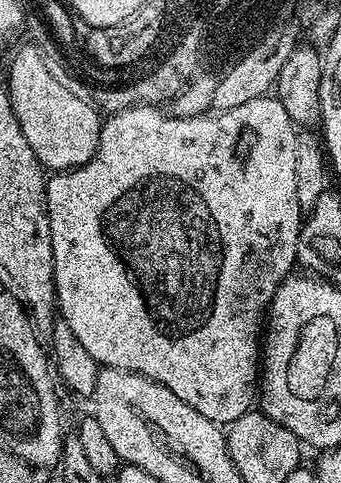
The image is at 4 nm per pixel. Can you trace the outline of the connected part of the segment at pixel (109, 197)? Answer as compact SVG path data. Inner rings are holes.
M273 95L260 97L251 103L243 103L240 107L231 107L220 111L201 111L198 112L198 117L165 117L164 111L164 108L156 105L141 105L139 110L124 109L112 114L102 124L99 147L95 151L93 158L87 164L78 167L78 169L54 172L46 180L45 206L47 207L49 226L51 227L53 282L57 288L56 308L59 310L60 320L65 321L67 327L71 327L71 331L75 333L75 339L79 339L79 343L83 345L83 351L87 351L87 355L91 355L91 359L95 359L98 366L106 369L122 369L128 373L143 375L146 382L153 384L154 381L157 384L154 386L160 387L162 390L170 389L175 391L175 395L179 395L179 399L183 399L183 403L195 407L195 411L199 411L199 415L211 419L217 425L228 427L232 425L235 419L239 419L244 413L250 412L254 408L255 386L259 381L259 342L263 337L263 318L273 301L275 291L281 286L282 281L294 272L297 265L297 244L299 243L303 220L303 211L299 207L299 199L295 199L295 139L297 138L298 130L295 128L292 119L284 111L283 105Z

